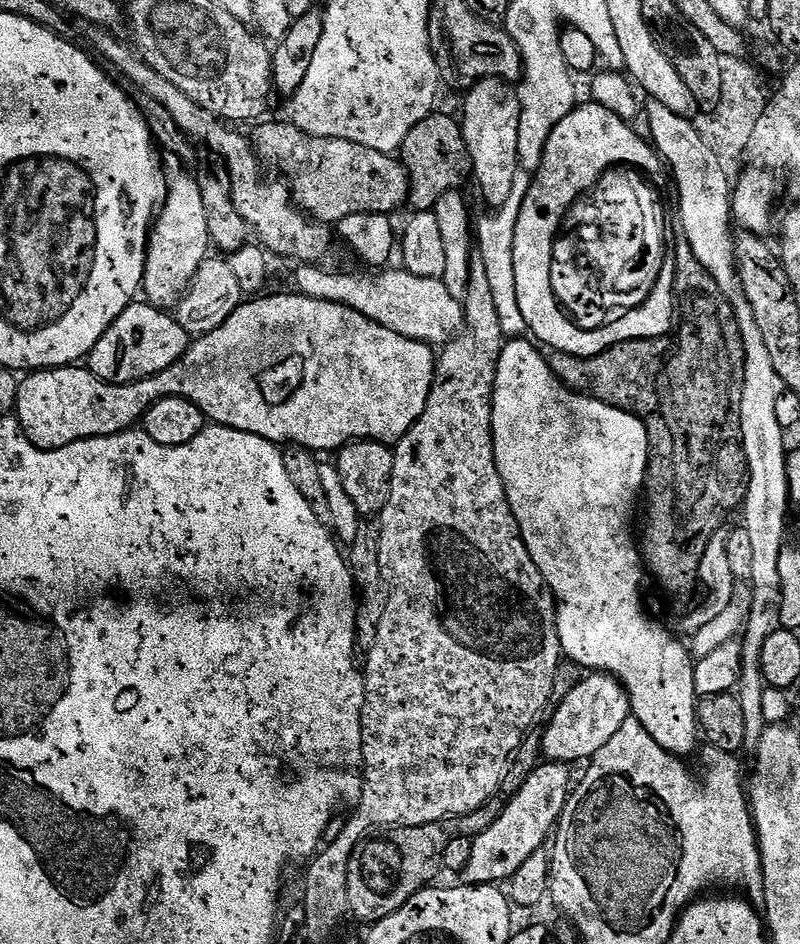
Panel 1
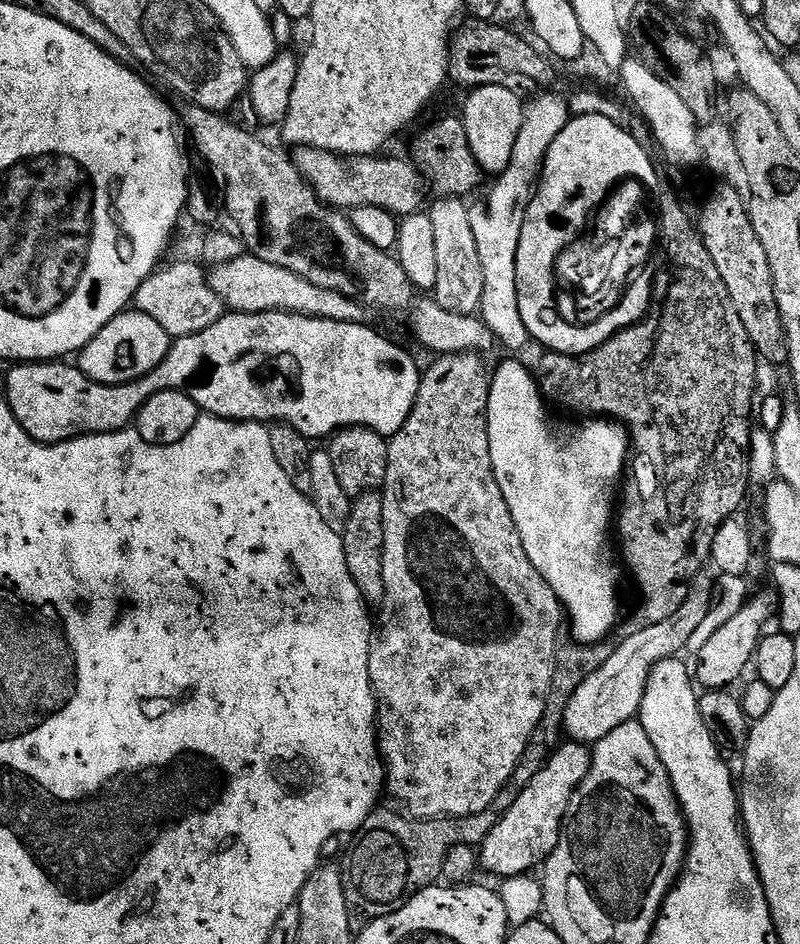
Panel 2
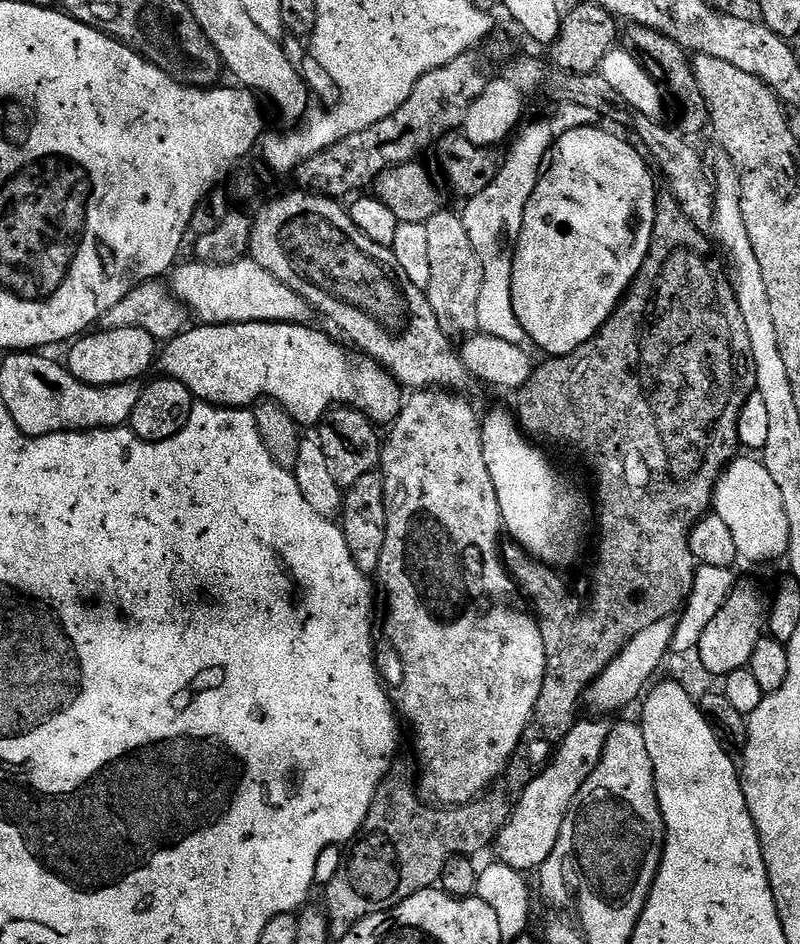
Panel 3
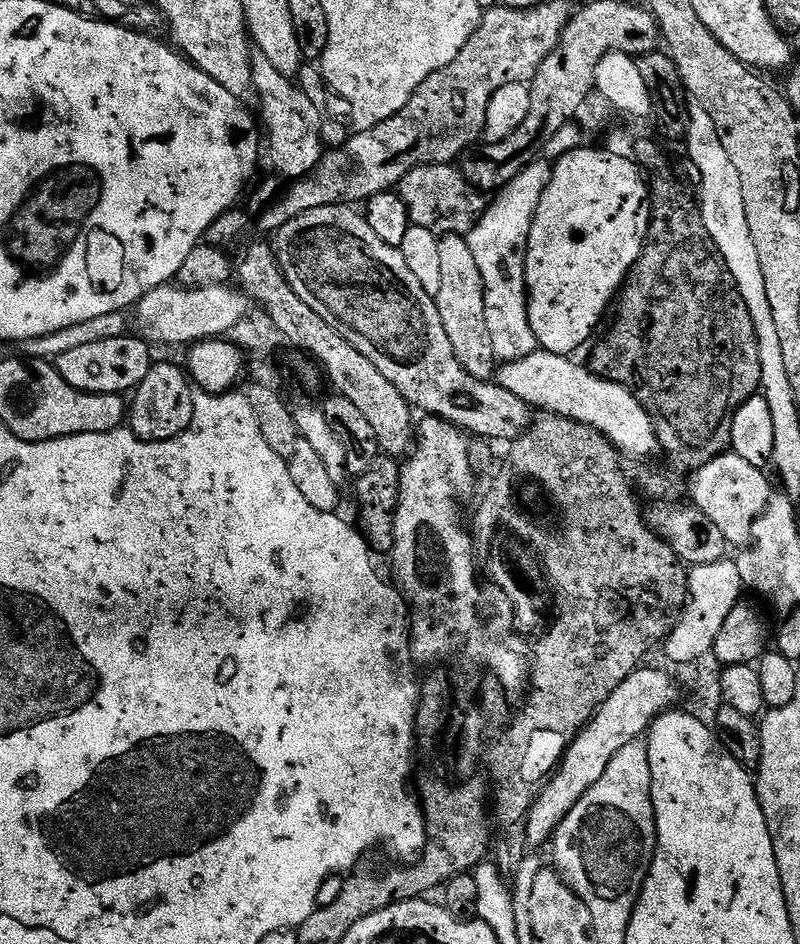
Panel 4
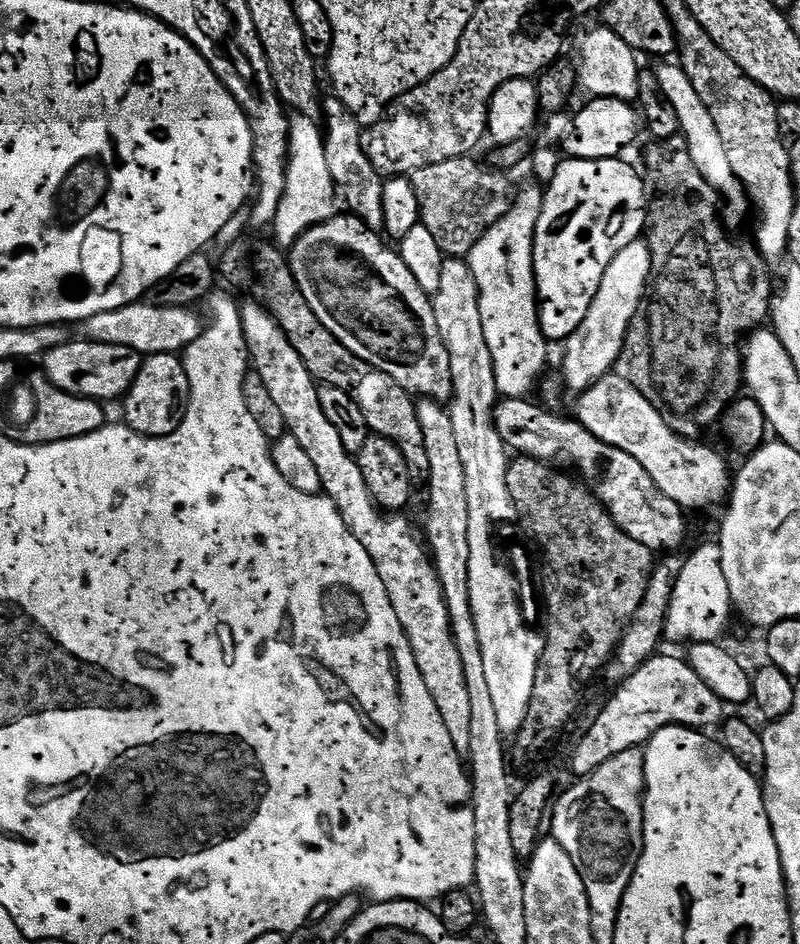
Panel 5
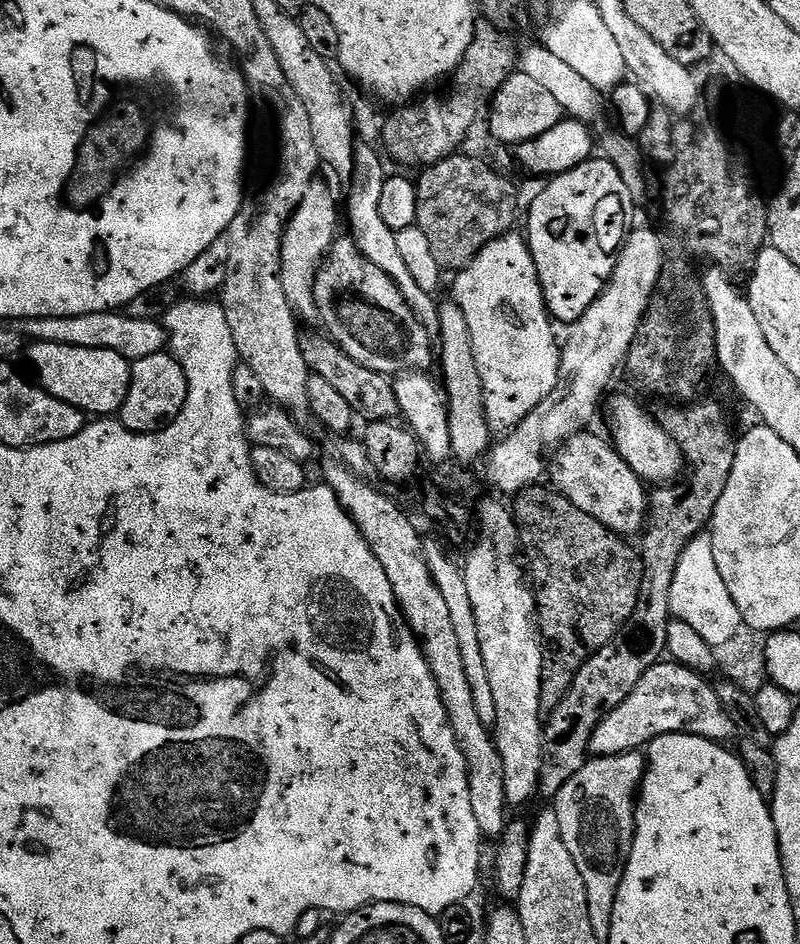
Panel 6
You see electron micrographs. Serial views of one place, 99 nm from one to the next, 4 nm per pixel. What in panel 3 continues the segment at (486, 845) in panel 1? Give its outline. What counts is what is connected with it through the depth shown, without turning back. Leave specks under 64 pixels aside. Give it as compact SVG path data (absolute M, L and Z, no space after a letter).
M596 719L600 720L577 720L567 738L555 749L552 759L543 771L533 776L532 781L526 786L510 822L500 832L499 863L520 873L531 874L530 872L535 873L544 865L546 858L550 858L562 834L565 820L573 811L585 782L599 766L600 760L604 757L604 748L608 745L610 724L604 721L607 719Z

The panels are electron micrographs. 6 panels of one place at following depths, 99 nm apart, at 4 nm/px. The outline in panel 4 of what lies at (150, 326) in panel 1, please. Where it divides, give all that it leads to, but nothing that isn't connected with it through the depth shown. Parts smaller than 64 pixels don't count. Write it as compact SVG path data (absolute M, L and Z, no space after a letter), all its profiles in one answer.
M125 334L118 338L106 338L102 342L90 342L90 346L77 346L76 349L59 356L54 363L62 378L78 390L102 394L128 394L152 369L154 357L151 350L153 351L149 341L136 334Z

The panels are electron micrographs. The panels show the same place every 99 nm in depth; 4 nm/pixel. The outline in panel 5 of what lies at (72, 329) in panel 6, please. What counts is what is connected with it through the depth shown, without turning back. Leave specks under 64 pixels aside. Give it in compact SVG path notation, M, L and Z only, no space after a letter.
M147 302L127 304L118 310L106 310L102 314L94 314L94 318L83 321L83 339L93 340L96 344L113 344L126 346L144 356L154 354L183 353L189 344L199 338L202 320L195 316L191 307L167 308Z

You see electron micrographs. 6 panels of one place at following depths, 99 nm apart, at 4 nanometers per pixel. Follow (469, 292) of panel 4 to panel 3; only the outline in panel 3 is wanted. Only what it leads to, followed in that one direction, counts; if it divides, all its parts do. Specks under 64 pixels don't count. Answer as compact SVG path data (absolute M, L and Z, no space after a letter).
M448 210L441 211L440 215L435 216L434 218L428 220L427 223L428 229L426 230L426 234L428 235L430 241L430 286L426 289L428 293L428 301L430 302L430 306L434 310L434 314L438 318L438 322L447 330L449 333L457 334L456 332L468 332L464 334L472 334L479 329L479 302L482 298L482 286L484 285L484 263L482 262L482 258L478 254L478 250L474 250L474 242L470 242L470 234L466 230L466 226L464 225L463 219L459 215L456 216L452 212L448 212Z

